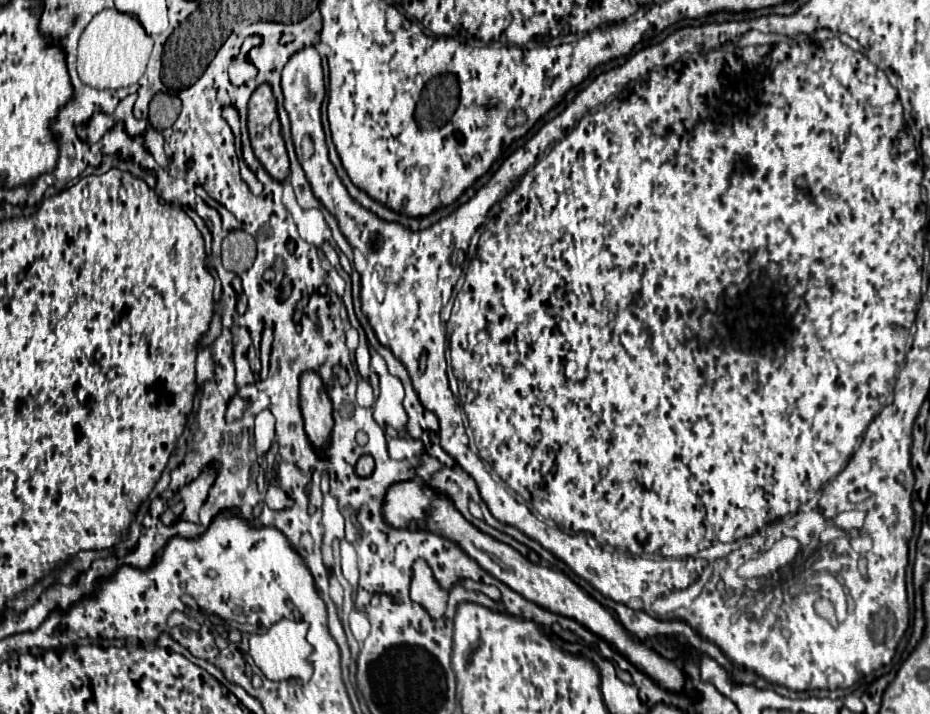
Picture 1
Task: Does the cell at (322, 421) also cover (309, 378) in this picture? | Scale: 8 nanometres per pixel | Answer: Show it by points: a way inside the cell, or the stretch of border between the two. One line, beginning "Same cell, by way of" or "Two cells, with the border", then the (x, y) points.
Same cell, by way of (316, 415), (307, 393)

